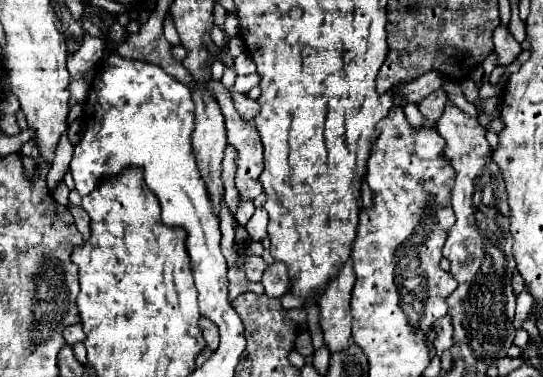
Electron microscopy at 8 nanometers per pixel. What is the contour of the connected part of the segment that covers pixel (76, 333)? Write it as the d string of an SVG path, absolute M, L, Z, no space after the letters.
M72 325L72 327L66 327L64 329L64 339L68 345L74 345L78 341L84 341L84 331L80 325Z

